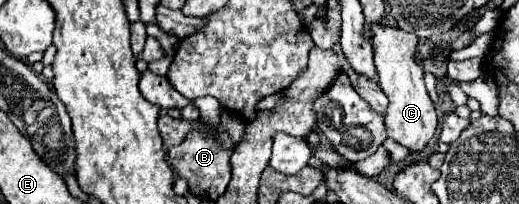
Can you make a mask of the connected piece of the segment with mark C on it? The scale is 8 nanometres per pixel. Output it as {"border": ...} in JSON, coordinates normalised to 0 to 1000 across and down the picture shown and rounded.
{"border":[[[717,123],[717,230],[721,230],[721,319],[728,348],[728,417],[748,466],[751,515],[740,574],[744,652],[759,691],[775,701],[790,740],[813,740],[832,681],[844,623],[844,564],[836,505],[825,475],[817,417],[817,328],[802,299],[809,191],[794,162],[778,162],[763,132]]]}

